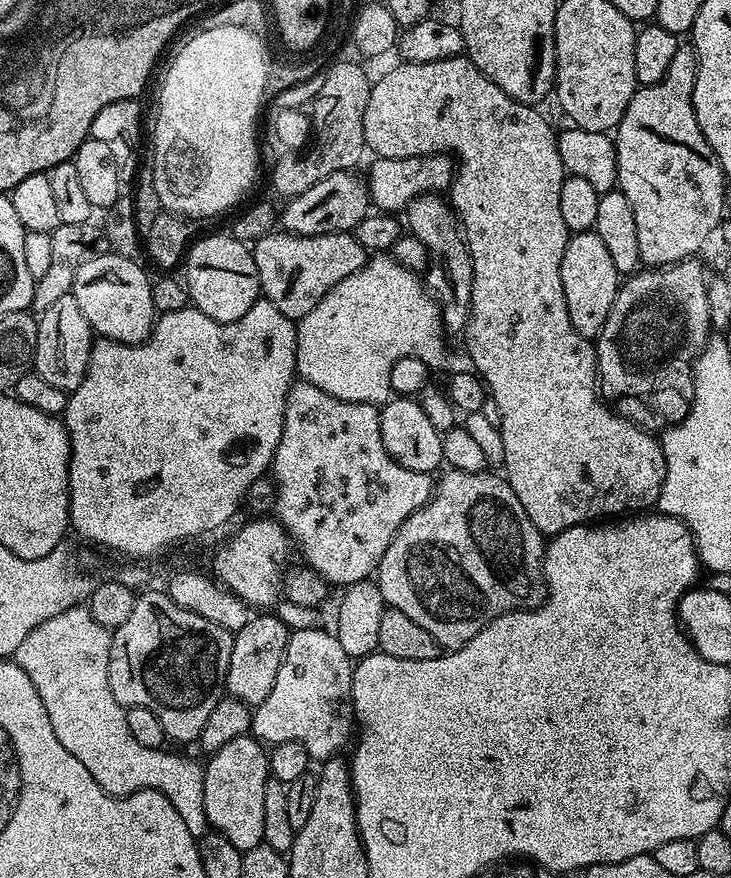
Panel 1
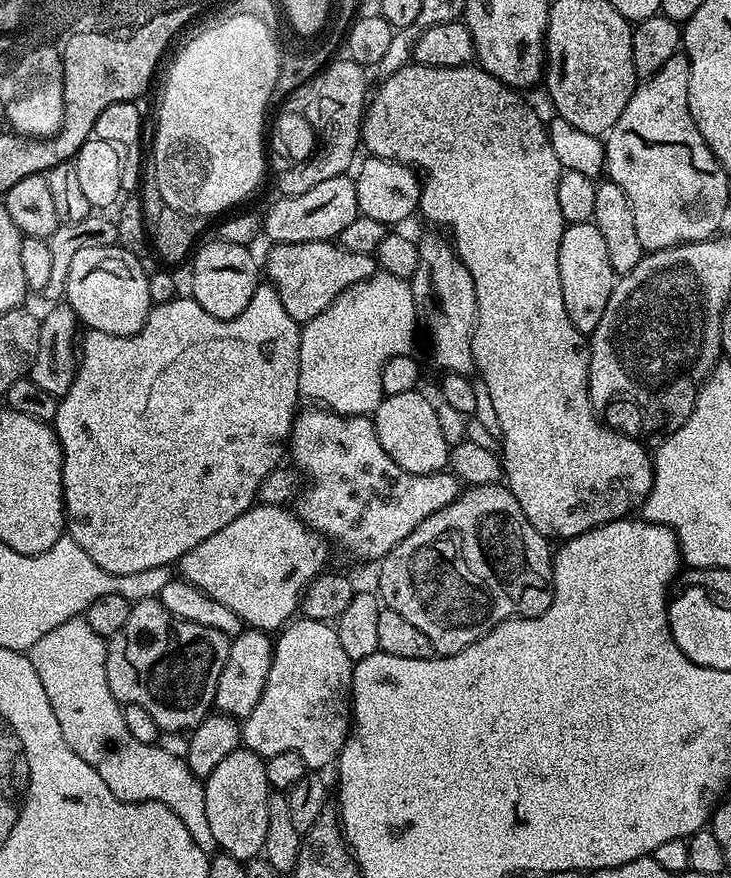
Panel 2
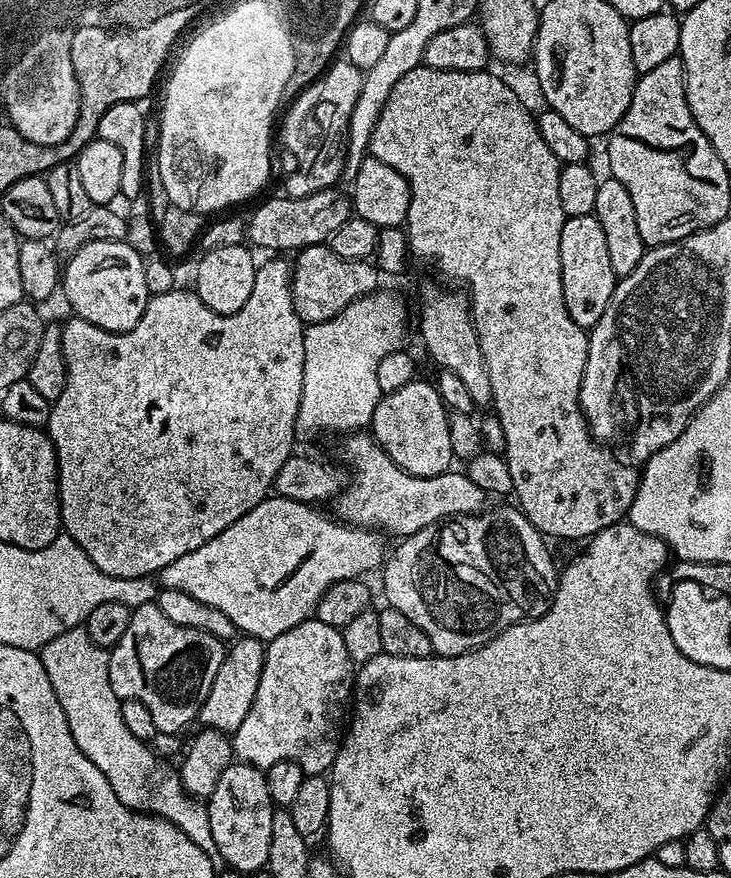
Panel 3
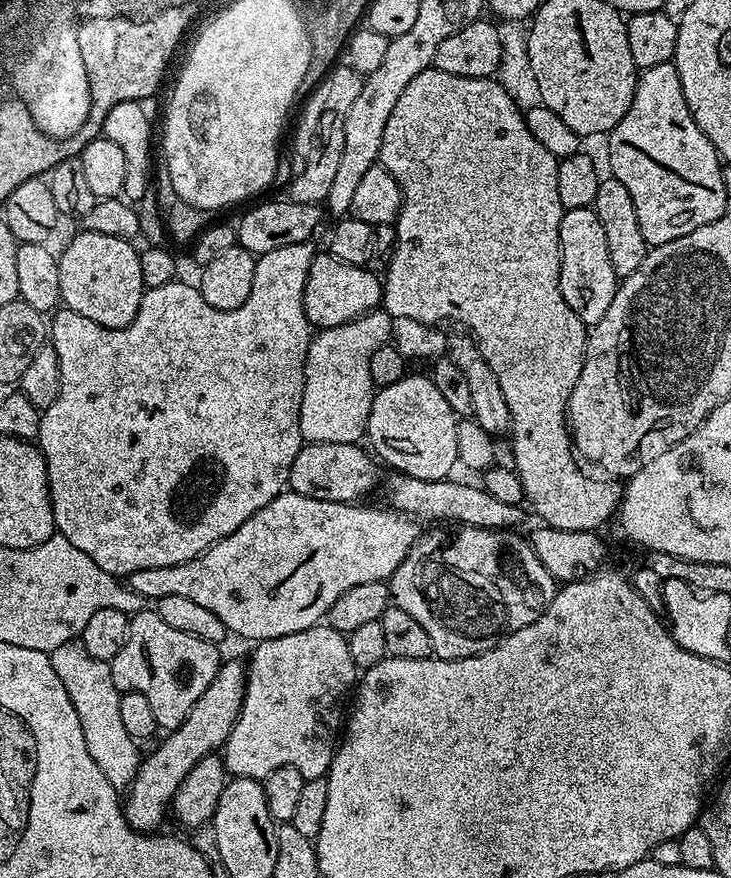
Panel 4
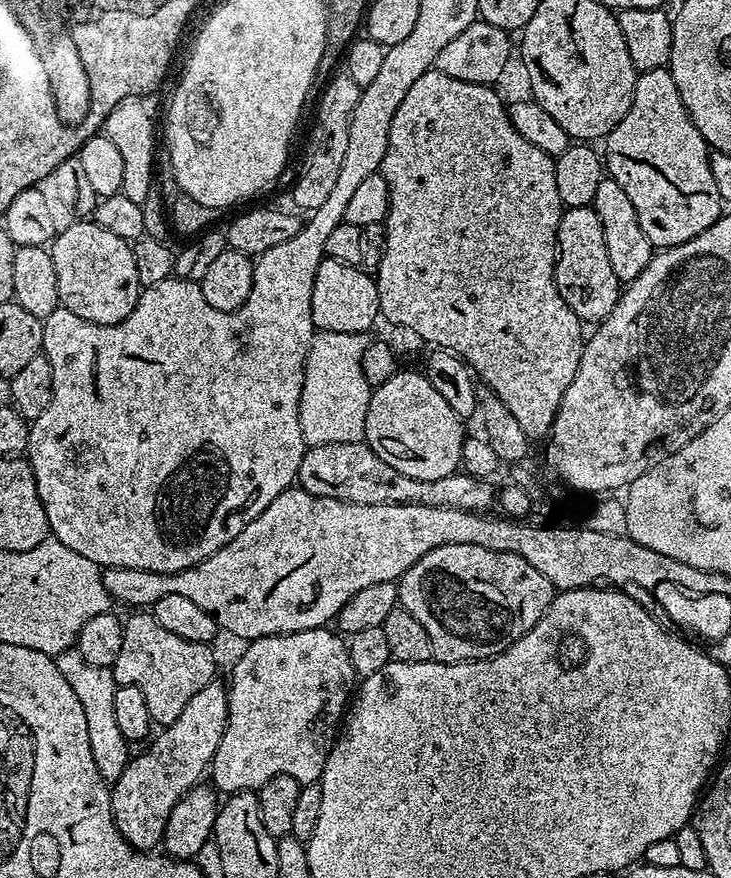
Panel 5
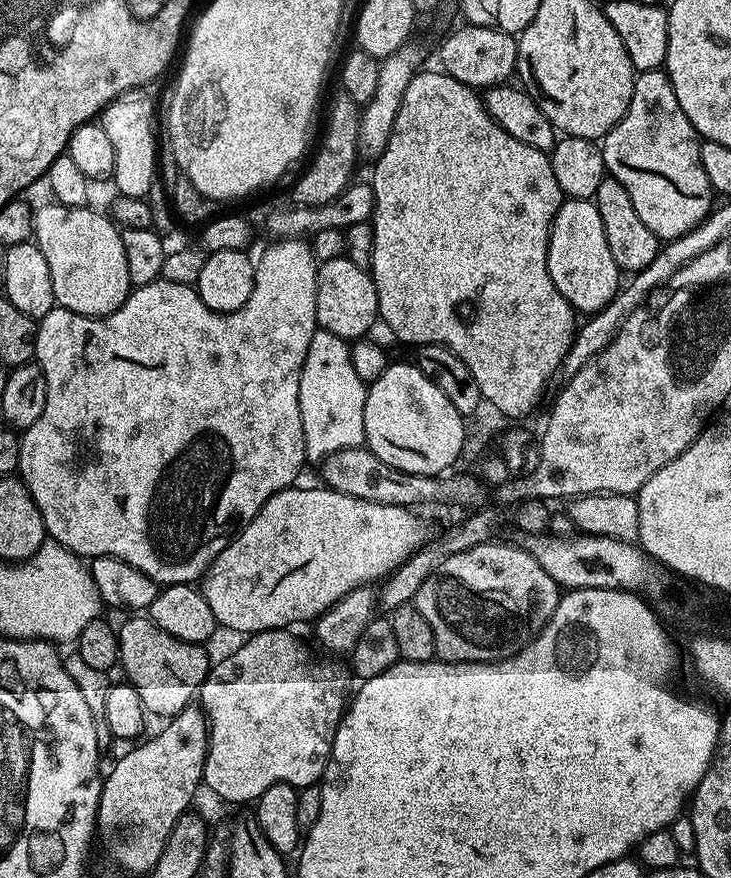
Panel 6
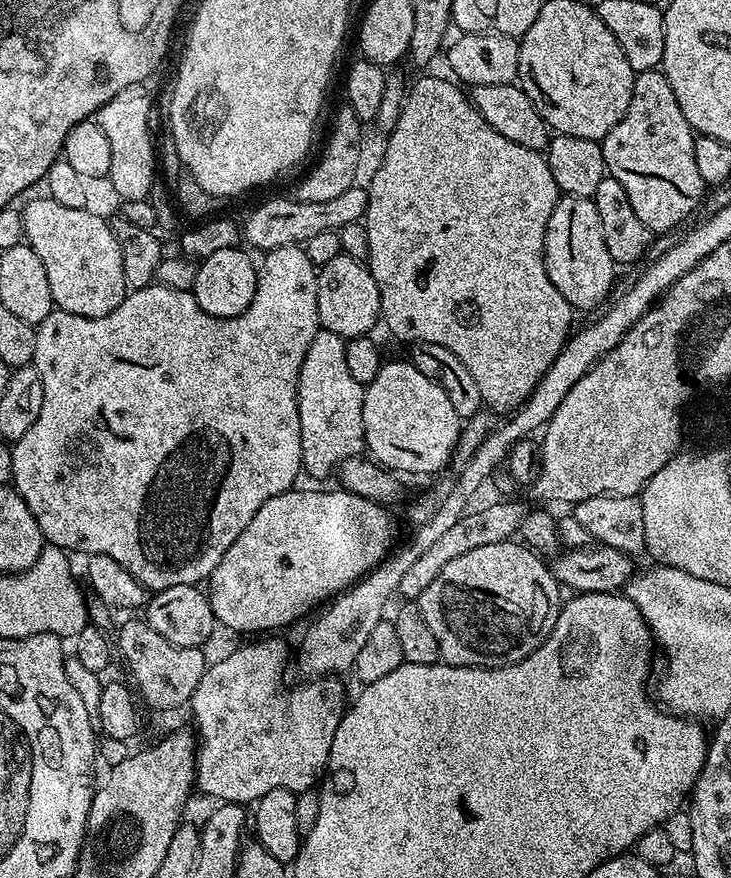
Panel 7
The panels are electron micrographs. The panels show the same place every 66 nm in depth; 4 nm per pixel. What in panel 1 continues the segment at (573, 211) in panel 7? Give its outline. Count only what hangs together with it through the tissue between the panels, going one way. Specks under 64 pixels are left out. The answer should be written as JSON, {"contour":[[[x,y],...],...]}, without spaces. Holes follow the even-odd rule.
{"contour":[[[595,230],[569,235],[568,245],[562,254],[562,290],[570,322],[578,334],[589,338],[599,335],[621,285],[622,274],[614,266],[610,253]]]}

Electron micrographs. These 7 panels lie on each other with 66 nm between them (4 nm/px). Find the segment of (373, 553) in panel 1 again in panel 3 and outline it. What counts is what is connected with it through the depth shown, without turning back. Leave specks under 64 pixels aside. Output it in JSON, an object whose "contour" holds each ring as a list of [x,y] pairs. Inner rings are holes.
{"contour":[[[361,430],[345,435],[343,440],[344,458],[342,460],[350,475],[347,477],[344,488],[334,500],[336,505],[334,515],[343,524],[350,524],[354,528],[375,530],[380,534],[393,532],[396,538],[403,538],[413,536],[423,528],[439,525],[454,516],[473,516],[475,512],[485,511],[486,493],[478,490],[474,482],[470,482],[467,471],[449,470],[437,476],[412,476],[406,470],[399,468],[390,458],[390,454],[386,454],[386,450],[382,450],[382,446],[376,443],[375,436],[367,431]]]}

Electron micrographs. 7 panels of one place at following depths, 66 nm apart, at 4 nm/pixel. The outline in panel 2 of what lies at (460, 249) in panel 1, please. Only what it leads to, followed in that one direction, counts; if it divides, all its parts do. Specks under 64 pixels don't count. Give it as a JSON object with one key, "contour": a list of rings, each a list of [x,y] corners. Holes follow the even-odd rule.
{"contour":[[[428,230],[418,240],[420,265],[414,271],[410,283],[416,307],[417,321],[428,331],[428,344],[436,364],[445,373],[456,372],[468,376],[473,371],[472,330],[476,327],[476,291],[470,270],[460,261],[451,239],[439,236],[436,230]]]}

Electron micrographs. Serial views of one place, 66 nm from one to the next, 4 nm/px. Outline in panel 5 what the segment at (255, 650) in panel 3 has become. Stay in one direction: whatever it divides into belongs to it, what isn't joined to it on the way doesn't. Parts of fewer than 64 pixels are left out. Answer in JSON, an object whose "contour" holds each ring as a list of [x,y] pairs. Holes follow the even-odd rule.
{"contour":[[[219,682],[207,684],[202,686],[202,690],[198,690],[198,694],[194,694],[194,698],[190,698],[190,702],[186,702],[182,714],[178,714],[178,718],[174,718],[174,722],[161,731],[164,733],[160,737],[157,735],[147,745],[149,748],[141,756],[133,755],[129,759],[128,765],[124,767],[122,774],[110,788],[112,793],[112,820],[118,826],[122,838],[126,838],[126,842],[130,842],[135,848],[141,850],[152,850],[163,841],[166,822],[170,818],[170,810],[174,810],[176,803],[187,794],[190,788],[201,783],[203,776],[200,775],[203,772],[205,775],[209,771],[227,725],[227,687],[223,683],[220,685]]]}

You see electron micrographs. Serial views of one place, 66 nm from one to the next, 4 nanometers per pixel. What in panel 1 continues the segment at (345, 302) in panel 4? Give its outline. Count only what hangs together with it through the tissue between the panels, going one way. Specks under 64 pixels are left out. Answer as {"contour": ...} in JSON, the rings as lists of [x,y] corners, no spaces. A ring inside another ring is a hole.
{"contour":[[[273,230],[267,232],[262,238],[258,238],[251,245],[254,266],[258,266],[258,278],[260,279],[260,291],[263,299],[274,302],[282,314],[293,322],[299,322],[331,288],[338,286],[342,278],[354,274],[354,270],[362,270],[362,266],[370,259],[369,253],[364,251],[362,245],[357,242],[352,232],[327,232],[317,236],[296,236],[293,232]]]}

